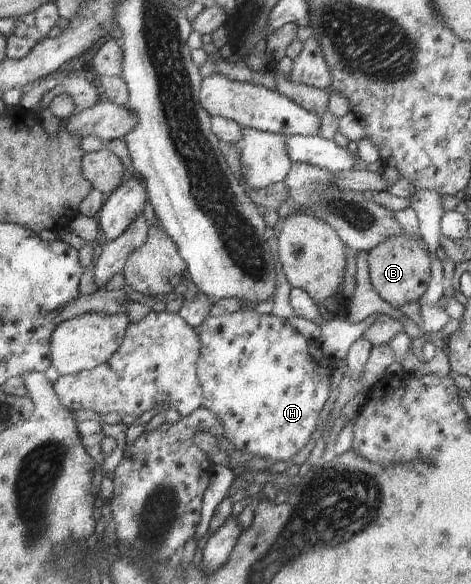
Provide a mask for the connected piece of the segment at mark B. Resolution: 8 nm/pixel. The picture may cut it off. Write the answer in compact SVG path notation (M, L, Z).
M408 232L388 238L386 242L378 244L376 248L369 251L369 274L371 284L375 292L390 306L398 308L408 302L420 302L428 292L430 281L432 281L432 252L423 238L414 238Z

